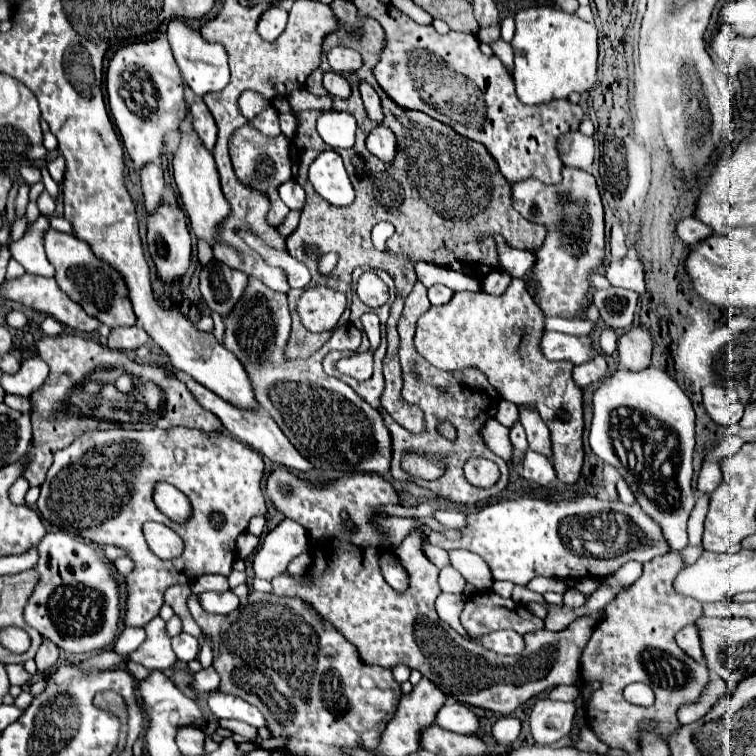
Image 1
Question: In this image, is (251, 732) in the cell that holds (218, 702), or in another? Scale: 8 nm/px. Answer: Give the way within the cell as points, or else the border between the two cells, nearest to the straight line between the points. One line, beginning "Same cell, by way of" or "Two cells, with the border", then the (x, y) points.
Two cells, with the border (220, 720), (239, 720), (248, 723), (253, 727), (258, 728)

